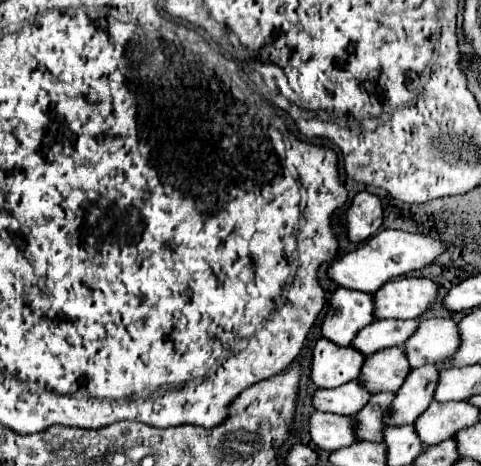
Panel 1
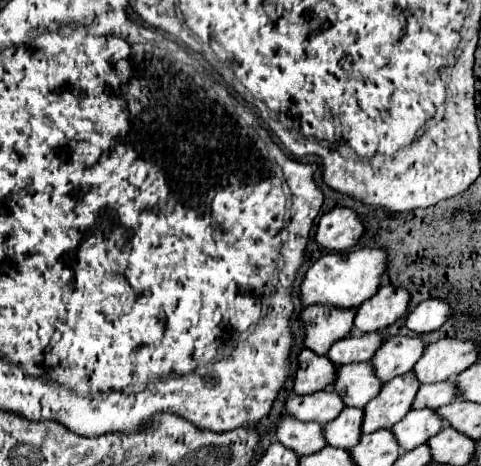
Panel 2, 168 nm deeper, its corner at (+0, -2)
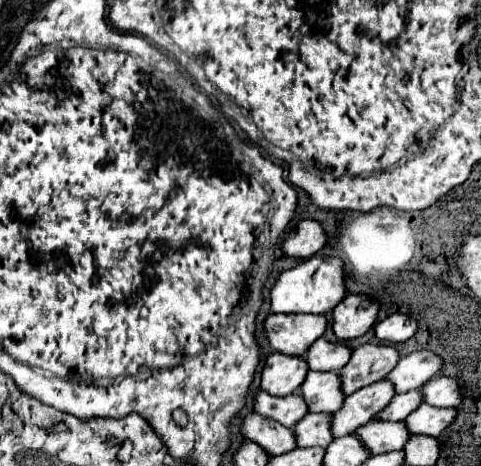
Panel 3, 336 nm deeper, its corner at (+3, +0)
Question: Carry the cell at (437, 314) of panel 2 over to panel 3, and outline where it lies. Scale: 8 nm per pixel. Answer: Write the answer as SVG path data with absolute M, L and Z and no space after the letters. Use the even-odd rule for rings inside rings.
M395 312L389 318L385 318L383 322L375 324L377 338L383 342L391 342L391 344L405 342L415 332L417 332L417 320L407 314L401 314L401 312Z

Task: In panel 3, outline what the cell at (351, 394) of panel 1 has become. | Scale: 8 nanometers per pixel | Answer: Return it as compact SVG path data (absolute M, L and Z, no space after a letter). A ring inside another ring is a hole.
M261 390L255 398L255 412L293 428L293 424L297 424L297 420L301 420L305 414L309 414L309 408L305 408L305 400L299 392L279 398L279 396L271 396Z

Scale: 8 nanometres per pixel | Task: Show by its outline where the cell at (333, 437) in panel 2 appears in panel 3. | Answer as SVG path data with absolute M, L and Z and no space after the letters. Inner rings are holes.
M323 412L323 414L307 414L297 426L295 426L295 436L297 436L297 446L329 446L333 442L333 432L329 428L333 424L333 414Z

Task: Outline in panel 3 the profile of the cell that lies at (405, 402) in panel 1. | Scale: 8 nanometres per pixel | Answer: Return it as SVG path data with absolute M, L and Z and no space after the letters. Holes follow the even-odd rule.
M381 380L377 384L365 386L357 390L355 394L347 396L341 410L333 416L333 436L347 436L353 434L357 428L365 426L367 422L375 420L377 412L383 412L383 408L389 406L389 400L395 396L393 384L389 380Z

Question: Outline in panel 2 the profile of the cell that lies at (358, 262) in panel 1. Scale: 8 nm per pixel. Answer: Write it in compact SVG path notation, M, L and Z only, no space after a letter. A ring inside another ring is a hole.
M360 248L342 254L326 254L318 258L306 272L300 284L302 306L332 306L332 308L356 308L360 302L368 300L380 284L380 276L386 270L386 250L380 248Z

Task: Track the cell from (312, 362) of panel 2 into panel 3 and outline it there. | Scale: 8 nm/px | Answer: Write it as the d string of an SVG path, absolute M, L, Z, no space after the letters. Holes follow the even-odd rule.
M273 352L265 360L261 388L273 396L289 396L299 390L299 386L305 382L307 372L309 366L305 364L305 358Z

